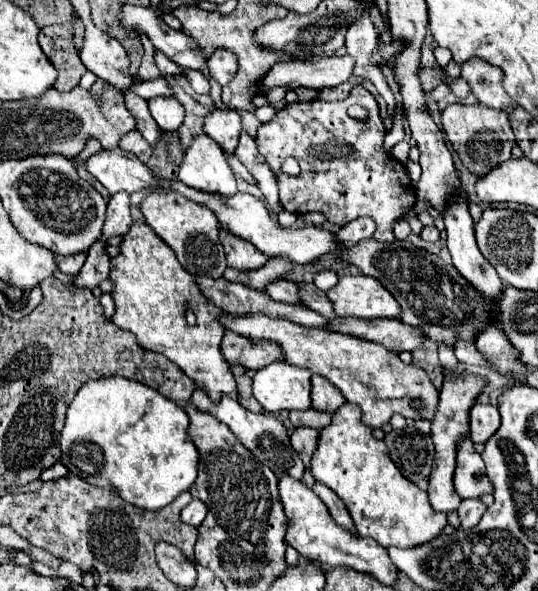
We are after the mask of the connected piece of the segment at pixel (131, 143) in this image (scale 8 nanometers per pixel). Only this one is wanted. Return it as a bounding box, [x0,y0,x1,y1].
[120,130,150,162]

